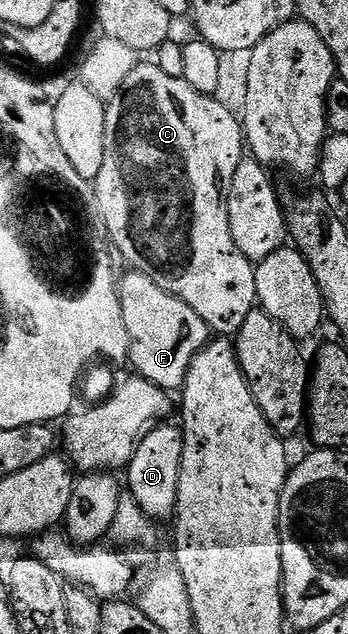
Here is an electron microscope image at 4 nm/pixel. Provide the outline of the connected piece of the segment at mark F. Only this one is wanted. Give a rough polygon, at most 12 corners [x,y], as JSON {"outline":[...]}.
{"outline":[[129,270],[118,283],[128,359],[179,392],[210,341],[169,288]]}

